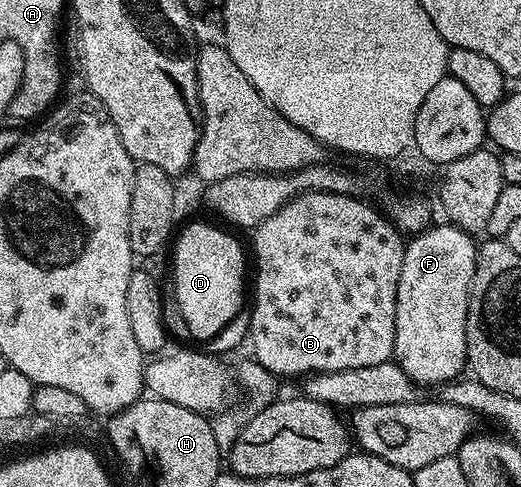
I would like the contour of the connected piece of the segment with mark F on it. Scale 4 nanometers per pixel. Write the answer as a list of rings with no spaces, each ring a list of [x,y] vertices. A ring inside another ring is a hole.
[[[440,223],[416,233],[406,243],[403,270],[399,270],[393,354],[395,363],[418,385],[448,384],[467,368],[465,327],[479,244],[454,224]]]

